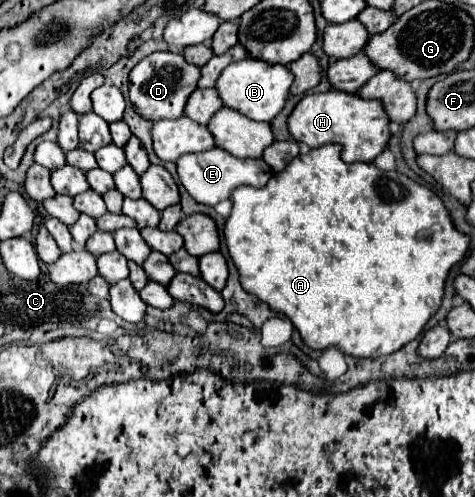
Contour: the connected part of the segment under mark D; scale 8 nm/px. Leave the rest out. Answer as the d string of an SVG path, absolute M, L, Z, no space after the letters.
M158 51L158 53L148 55L146 59L142 59L130 71L128 97L130 97L134 111L148 121L178 119L184 113L184 105L186 105L190 93L196 89L198 79L200 79L200 69L196 65L186 63L180 53Z

